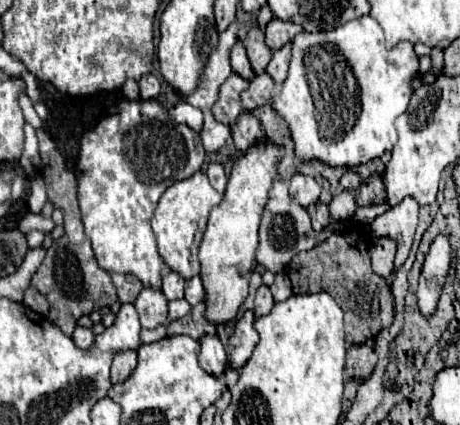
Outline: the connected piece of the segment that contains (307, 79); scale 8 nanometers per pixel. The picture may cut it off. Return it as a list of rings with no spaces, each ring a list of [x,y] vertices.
[[[371,17],[353,19],[333,31],[307,33],[303,31],[293,39],[293,59],[289,77],[271,101],[275,113],[279,113],[293,139],[293,153],[301,163],[321,161],[329,167],[357,167],[385,151],[391,151],[397,143],[395,119],[407,111],[409,99],[413,97],[413,81],[419,77],[419,57],[411,43],[399,43],[395,49],[385,49],[385,35],[381,25]]]

